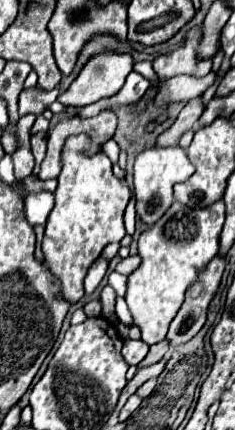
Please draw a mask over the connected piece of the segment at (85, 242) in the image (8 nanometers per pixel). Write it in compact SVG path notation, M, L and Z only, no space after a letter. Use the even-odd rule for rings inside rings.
M84 133L80 137L68 137L64 143L62 171L54 191L56 205L50 211L42 239L44 267L60 281L60 295L68 303L76 303L84 295L84 277L102 249L126 235L124 209L130 201L130 187L114 177L108 155L100 151L88 157L84 149L88 149L88 137Z

